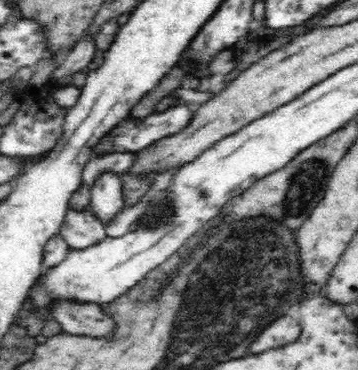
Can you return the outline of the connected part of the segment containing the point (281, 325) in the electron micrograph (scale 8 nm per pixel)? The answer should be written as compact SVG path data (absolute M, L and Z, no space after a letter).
M283 315L275 319L271 325L253 338L252 345L248 347L248 354L258 354L264 351L290 345L299 339L301 326L298 320Z

